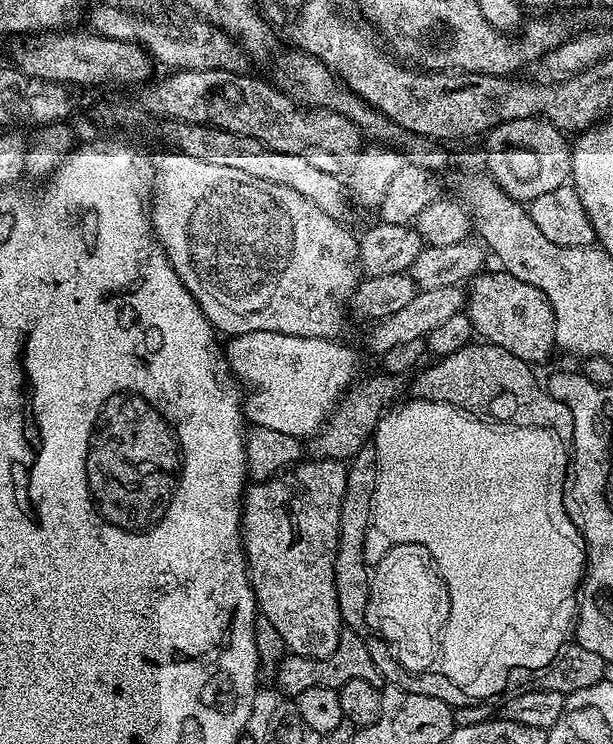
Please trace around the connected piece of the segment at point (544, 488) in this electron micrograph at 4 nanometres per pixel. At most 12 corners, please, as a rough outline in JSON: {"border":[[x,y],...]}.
{"border":[[412,398],[374,433],[372,524],[450,594],[469,701],[569,639],[570,456]]}

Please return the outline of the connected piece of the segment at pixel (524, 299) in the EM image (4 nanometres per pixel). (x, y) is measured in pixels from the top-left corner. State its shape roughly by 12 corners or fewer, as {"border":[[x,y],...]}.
{"border":[[506,271],[470,284],[481,341],[539,366],[556,348],[542,290]]}

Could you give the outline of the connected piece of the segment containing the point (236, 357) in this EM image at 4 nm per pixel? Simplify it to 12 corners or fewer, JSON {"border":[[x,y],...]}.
{"border":[[231,337],[245,417],[315,437],[358,376],[336,338]]}

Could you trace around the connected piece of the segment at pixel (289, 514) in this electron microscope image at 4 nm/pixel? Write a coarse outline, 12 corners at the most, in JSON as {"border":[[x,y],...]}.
{"border":[[294,464],[244,494],[259,615],[291,655],[342,631],[348,470]]}

